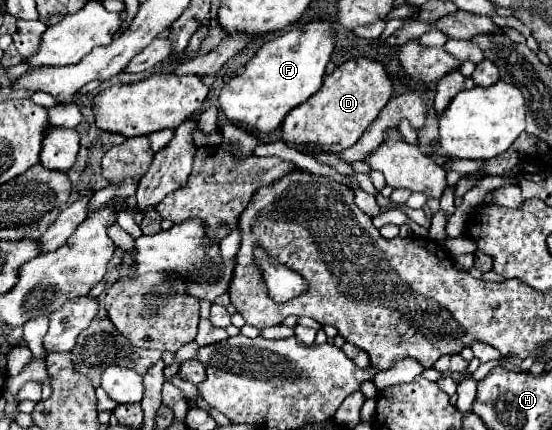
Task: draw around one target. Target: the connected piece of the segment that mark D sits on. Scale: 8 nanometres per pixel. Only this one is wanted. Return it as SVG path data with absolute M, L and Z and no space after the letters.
M357 57L339 65L333 73L325 75L321 91L317 91L307 103L289 111L281 125L281 139L293 147L307 147L309 153L341 153L361 139L367 125L381 113L393 95L391 79L381 63Z

